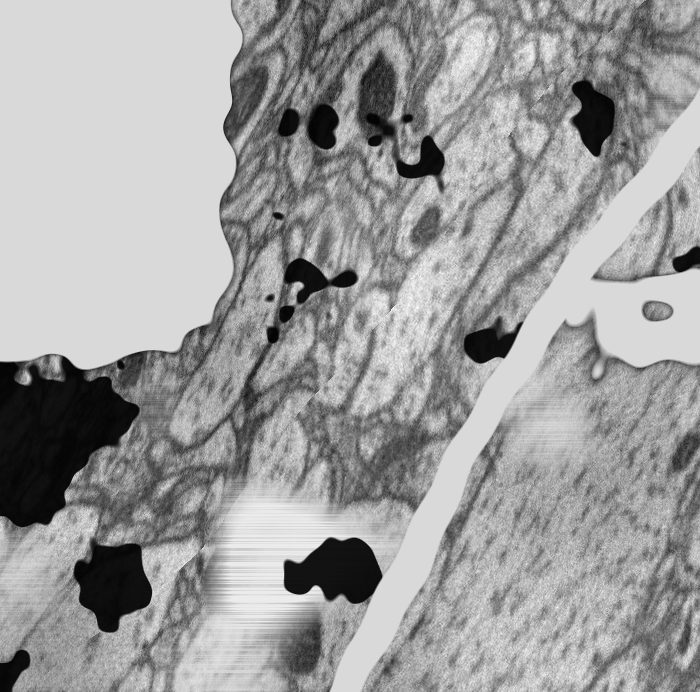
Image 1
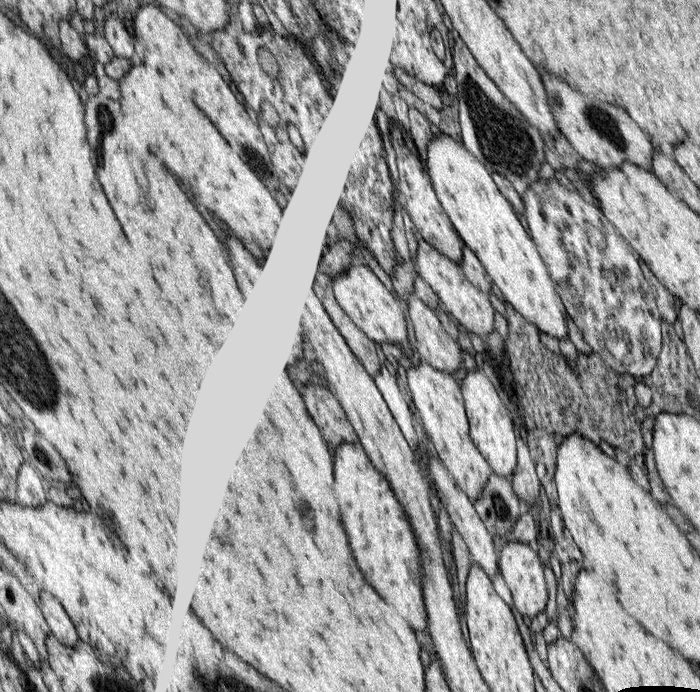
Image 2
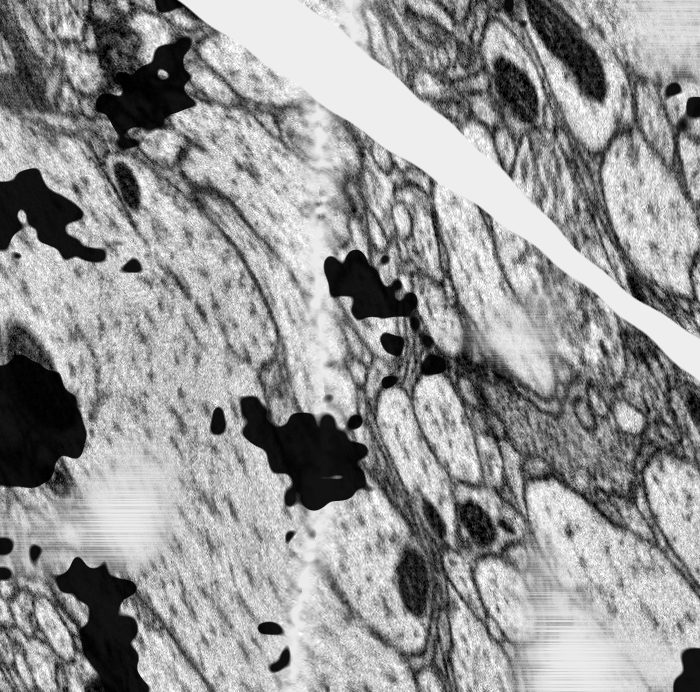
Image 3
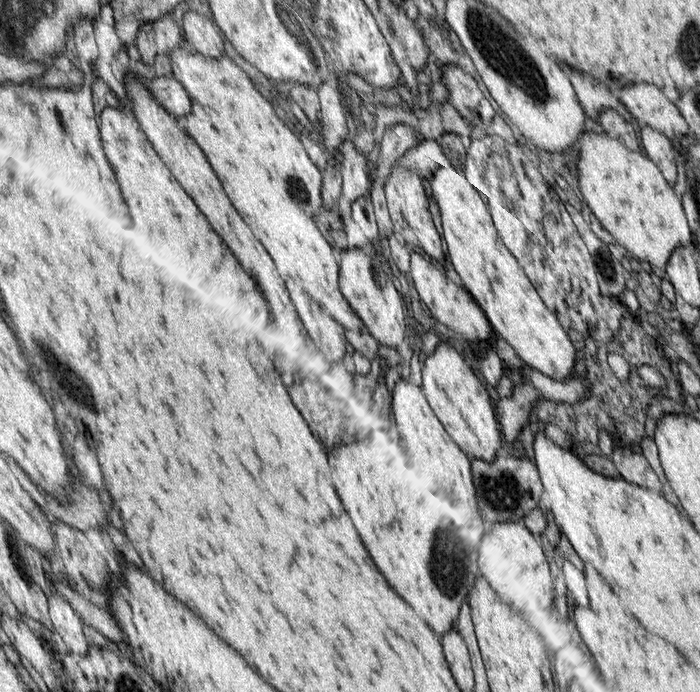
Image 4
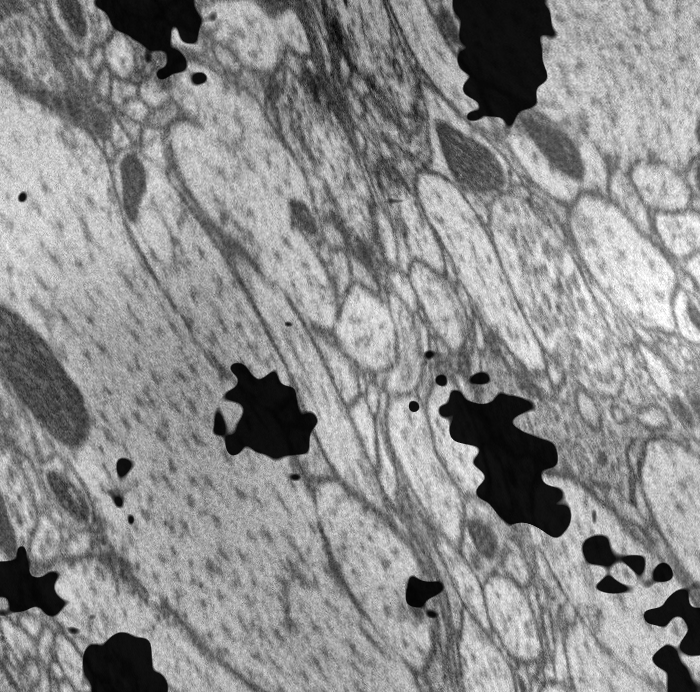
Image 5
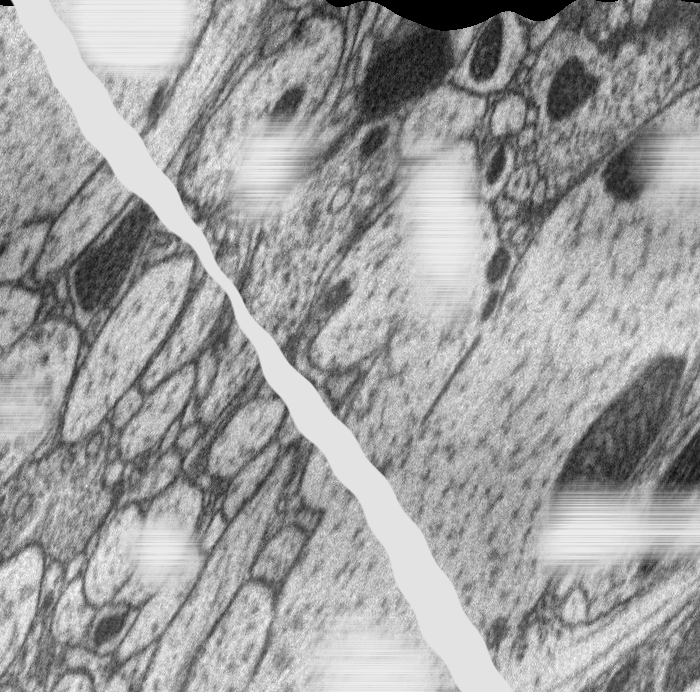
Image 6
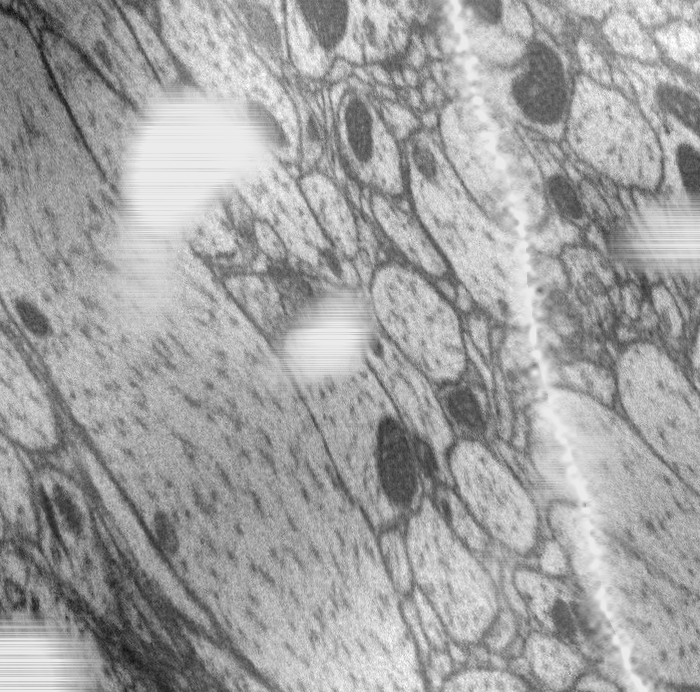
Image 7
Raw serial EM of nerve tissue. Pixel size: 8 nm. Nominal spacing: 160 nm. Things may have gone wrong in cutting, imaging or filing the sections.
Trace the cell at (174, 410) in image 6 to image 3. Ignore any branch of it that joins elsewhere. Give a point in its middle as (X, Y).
(441, 322)

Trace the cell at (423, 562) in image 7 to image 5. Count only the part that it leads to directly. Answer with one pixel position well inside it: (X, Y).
(486, 679)

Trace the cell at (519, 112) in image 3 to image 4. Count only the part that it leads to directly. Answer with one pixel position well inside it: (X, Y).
(463, 92)

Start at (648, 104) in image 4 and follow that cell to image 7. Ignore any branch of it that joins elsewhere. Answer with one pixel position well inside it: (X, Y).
(627, 37)

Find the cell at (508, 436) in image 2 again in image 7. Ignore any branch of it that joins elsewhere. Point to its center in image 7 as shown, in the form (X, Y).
(415, 317)

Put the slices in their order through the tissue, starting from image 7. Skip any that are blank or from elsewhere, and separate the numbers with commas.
7, 1, 4, 3, 5, 2, 6

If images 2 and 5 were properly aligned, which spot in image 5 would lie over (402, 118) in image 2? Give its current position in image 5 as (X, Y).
(388, 157)

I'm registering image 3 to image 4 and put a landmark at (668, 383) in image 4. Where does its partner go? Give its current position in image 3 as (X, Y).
(659, 413)

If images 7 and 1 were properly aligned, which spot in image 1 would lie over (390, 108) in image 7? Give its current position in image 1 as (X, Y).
(307, 207)

